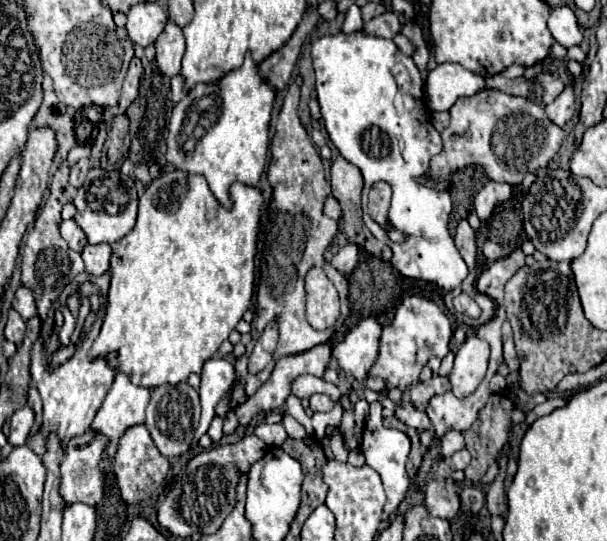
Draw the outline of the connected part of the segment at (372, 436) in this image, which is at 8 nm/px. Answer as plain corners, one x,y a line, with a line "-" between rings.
370,403
370,417
368,417
366,427
364,427
364,441
360,445
360,451
364,453
366,463
372,469
376,469
380,473
380,477
382,477
386,497
388,497
382,514
382,519
386,521
392,513
396,513
396,509
402,503
402,499
404,499
404,495
408,491
408,485
410,485
410,477
408,477
408,473
404,469
406,457
408,457
408,451
410,451
410,439
402,431
386,429
382,425
382,405
380,403

